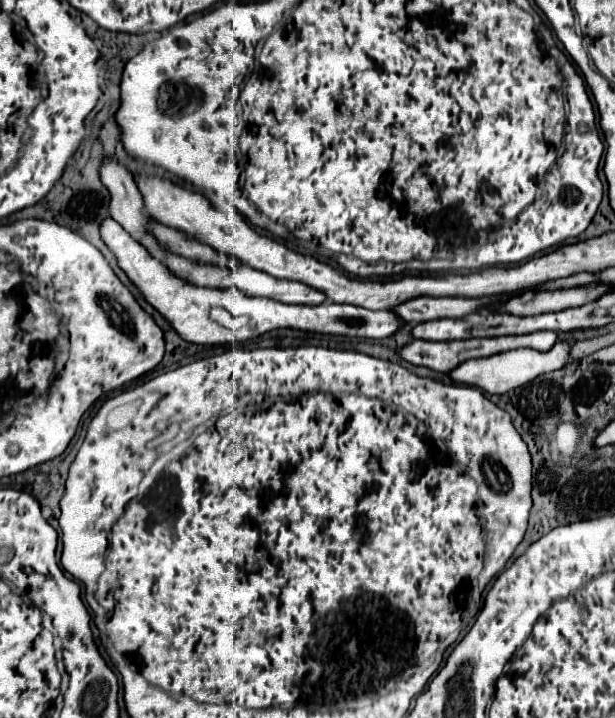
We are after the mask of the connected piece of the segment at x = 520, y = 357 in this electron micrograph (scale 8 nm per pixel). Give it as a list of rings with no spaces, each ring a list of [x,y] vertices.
[[[559,339],[549,351],[535,351],[535,349],[513,349],[513,351],[505,351],[505,353],[497,353],[491,357],[479,357],[479,359],[469,359],[461,365],[457,365],[449,377],[455,383],[465,383],[465,385],[473,385],[479,387],[491,395],[503,395],[509,393],[529,381],[533,381],[535,377],[549,373],[549,371],[557,371],[563,369],[567,365],[569,353],[571,353],[573,343]]]

